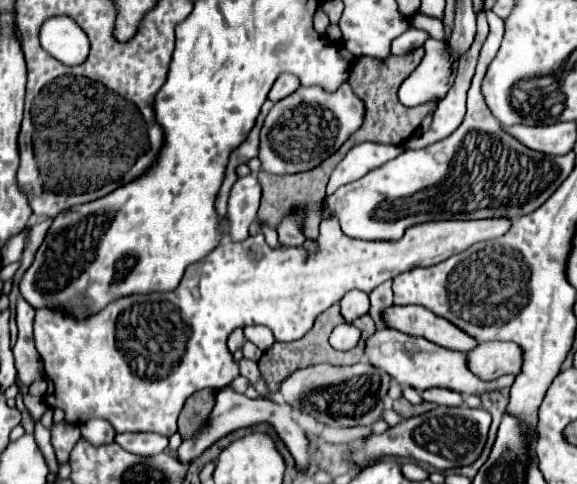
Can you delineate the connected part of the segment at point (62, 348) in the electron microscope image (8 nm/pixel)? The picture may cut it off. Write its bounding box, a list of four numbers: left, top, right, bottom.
[35,217,511,437]

